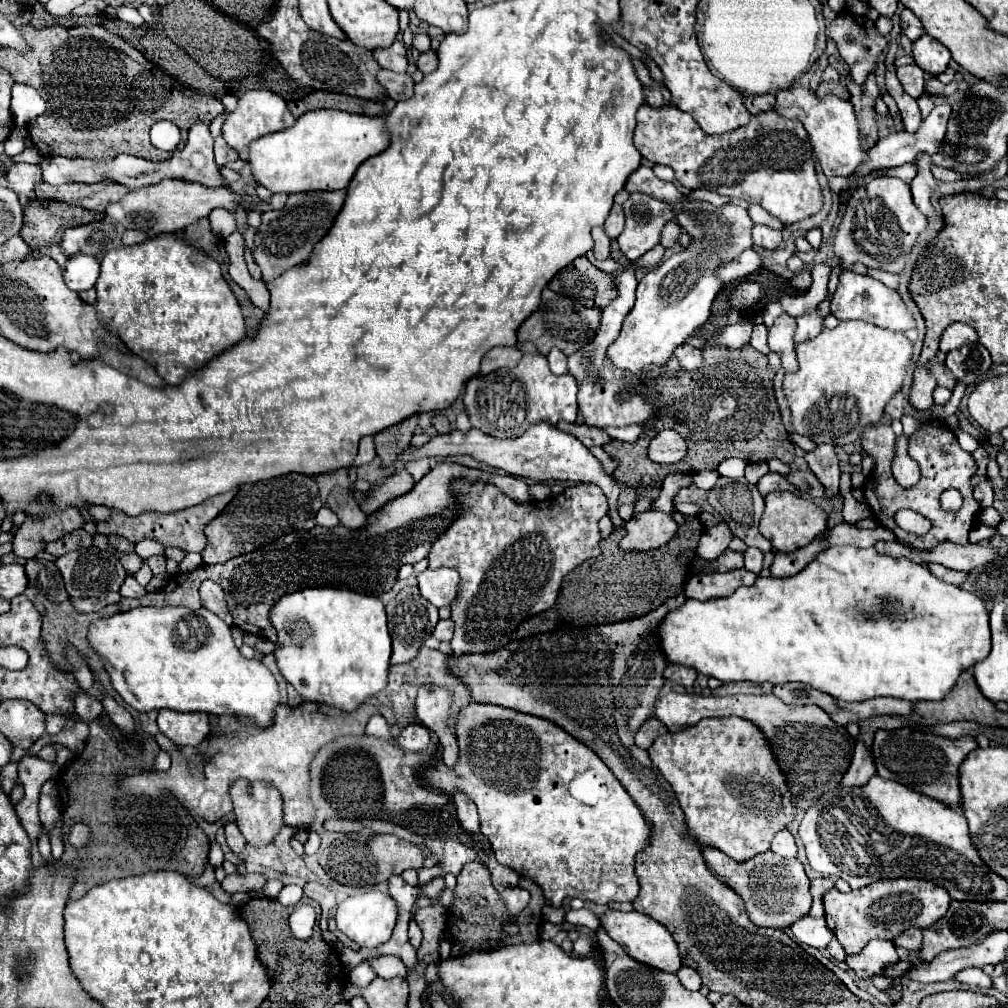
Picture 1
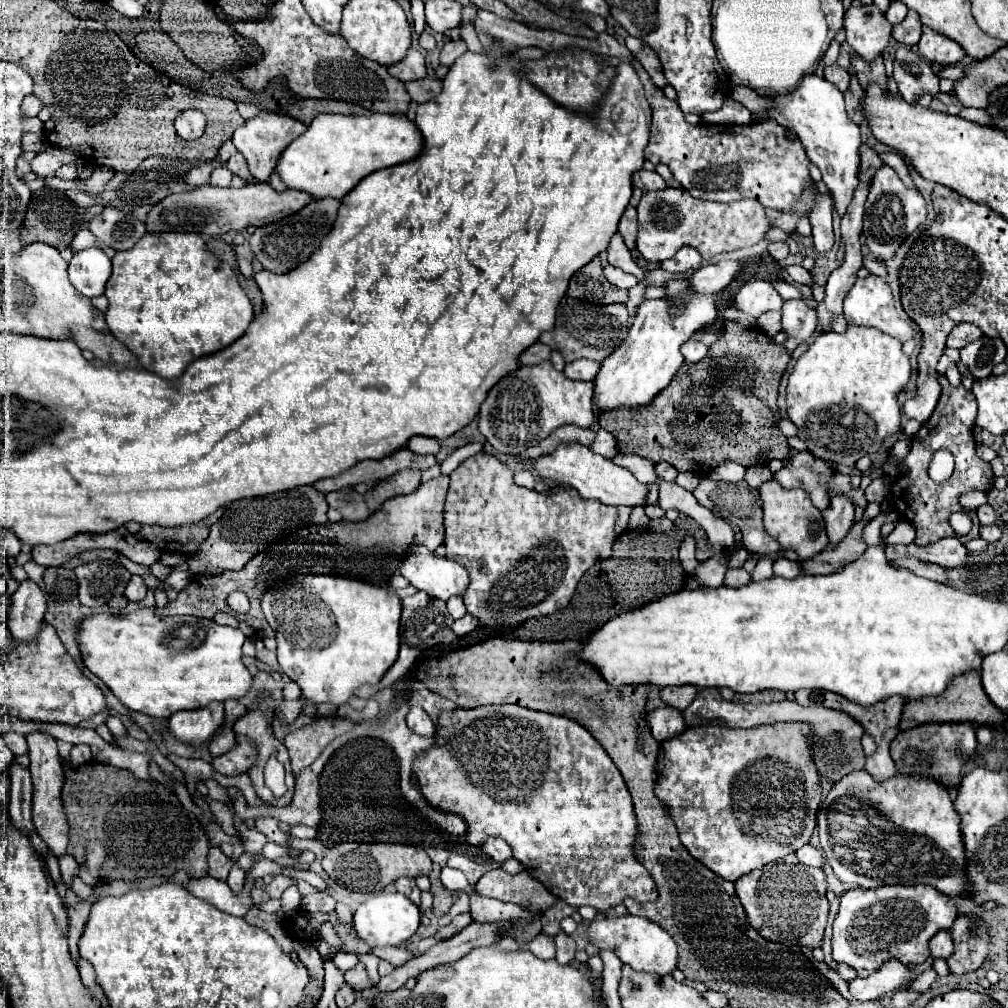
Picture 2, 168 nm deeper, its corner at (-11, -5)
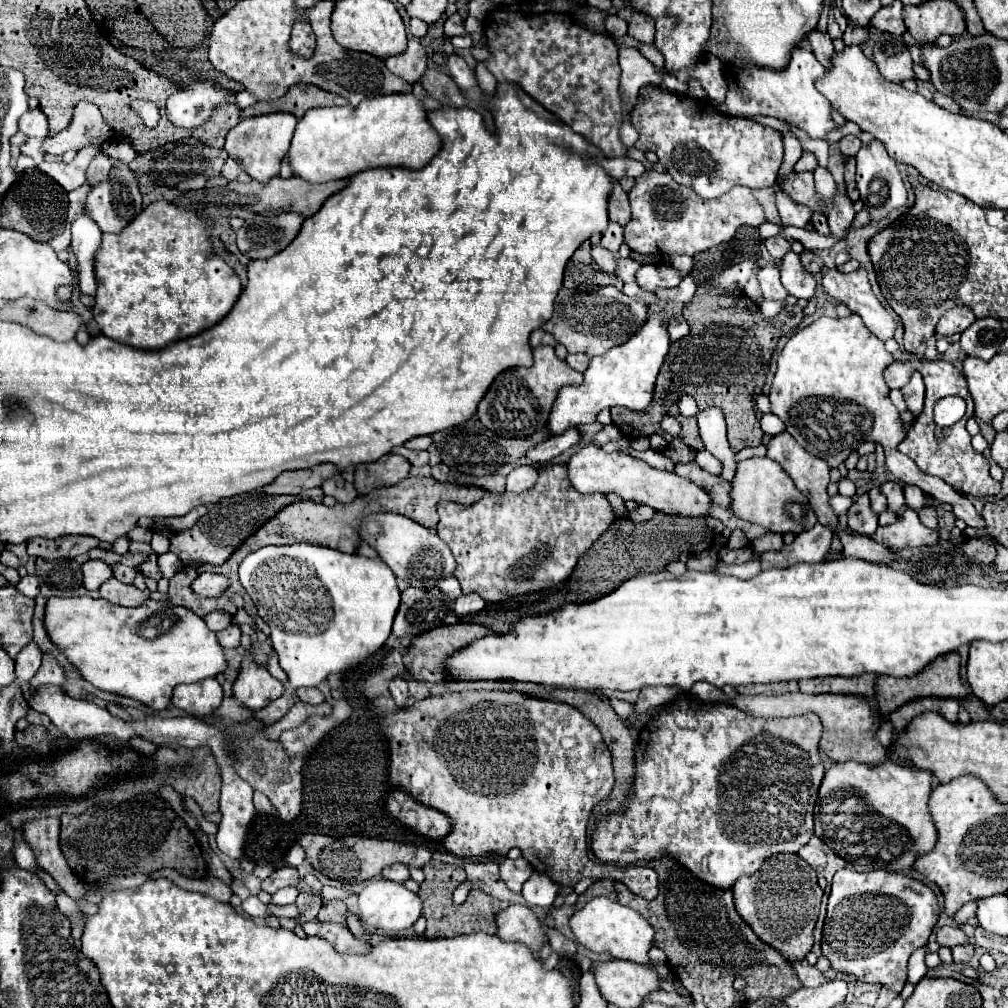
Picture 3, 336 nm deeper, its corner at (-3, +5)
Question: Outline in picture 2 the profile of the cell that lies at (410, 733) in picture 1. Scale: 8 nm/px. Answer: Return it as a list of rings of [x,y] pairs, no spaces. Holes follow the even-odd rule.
[[[414,706],[414,708],[410,710],[410,714],[406,716],[406,722],[408,722],[408,728],[410,728],[412,732],[416,732],[418,736],[428,736],[428,738],[432,738],[434,732],[436,732],[430,716],[428,716],[420,706]]]

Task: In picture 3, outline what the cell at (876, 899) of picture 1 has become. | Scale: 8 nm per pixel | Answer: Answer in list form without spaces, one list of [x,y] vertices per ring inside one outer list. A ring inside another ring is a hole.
[[[842,868],[832,880],[822,930],[822,954],[834,970],[850,974],[860,982],[882,984],[900,994],[908,978],[908,958],[928,942],[938,914],[936,894],[920,880],[884,868]]]

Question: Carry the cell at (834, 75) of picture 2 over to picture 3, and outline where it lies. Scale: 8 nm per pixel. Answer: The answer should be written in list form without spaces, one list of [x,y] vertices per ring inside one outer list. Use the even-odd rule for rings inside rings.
[[[812,30],[812,34],[808,36],[808,42],[812,46],[814,56],[818,58],[818,62],[828,68],[830,66],[830,58],[834,54],[834,46],[832,46],[832,38],[820,30]]]

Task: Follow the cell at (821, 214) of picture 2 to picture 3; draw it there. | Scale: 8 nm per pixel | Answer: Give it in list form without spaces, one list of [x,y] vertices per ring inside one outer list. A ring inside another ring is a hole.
[[[792,172],[790,176],[786,176],[780,186],[784,188],[786,194],[792,196],[792,200],[796,200],[798,204],[808,206],[812,212],[818,210],[818,200],[816,200],[816,190],[814,190],[814,176],[812,172]]]

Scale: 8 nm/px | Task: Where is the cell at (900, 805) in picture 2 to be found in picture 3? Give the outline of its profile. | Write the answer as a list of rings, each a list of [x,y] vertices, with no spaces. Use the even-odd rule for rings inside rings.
[[[840,762],[824,774],[816,814],[814,832],[840,858],[852,866],[886,868],[900,872],[914,866],[918,854],[932,850],[936,844],[936,828],[930,818],[928,798],[932,792],[932,774],[894,762],[868,766],[862,762]],[[832,802],[842,802],[832,814]]]

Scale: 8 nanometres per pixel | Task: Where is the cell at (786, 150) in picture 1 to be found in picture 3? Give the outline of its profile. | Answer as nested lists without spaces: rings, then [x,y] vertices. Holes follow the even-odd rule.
[[[648,84],[640,88],[638,104],[630,112],[630,122],[640,134],[636,148],[656,152],[664,170],[702,198],[722,196],[736,184],[748,188],[768,188],[776,184],[784,154],[780,132],[748,118],[718,112],[708,100],[692,102],[686,94],[664,92],[660,86]]]

